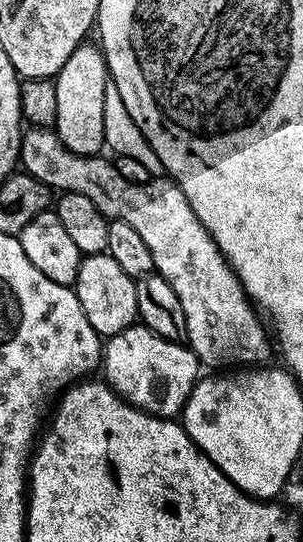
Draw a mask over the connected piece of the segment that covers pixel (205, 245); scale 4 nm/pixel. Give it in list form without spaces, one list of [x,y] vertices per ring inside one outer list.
[[[33,127],[24,134],[19,161],[24,172],[30,177],[44,178],[46,169],[49,172],[49,181],[55,188],[87,195],[87,199],[91,199],[91,203],[99,207],[106,219],[122,221],[139,231],[143,243],[147,243],[147,248],[151,250],[154,270],[167,283],[171,283],[171,291],[179,295],[179,304],[183,306],[183,319],[187,319],[187,345],[192,356],[196,357],[202,366],[210,365],[213,368],[210,370],[213,371],[229,371],[234,367],[253,367],[258,363],[268,362],[265,360],[269,357],[269,333],[265,330],[260,315],[253,310],[254,302],[241,286],[241,280],[221,254],[221,249],[214,243],[211,234],[203,227],[199,215],[195,215],[193,205],[185,192],[172,179],[152,179],[142,185],[128,182],[116,170],[112,160],[104,161],[103,158],[101,155],[79,157],[65,149],[56,132],[45,127]]]

